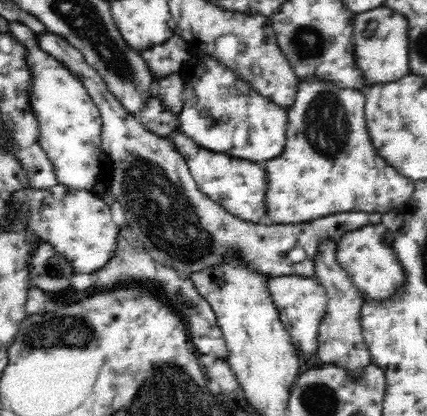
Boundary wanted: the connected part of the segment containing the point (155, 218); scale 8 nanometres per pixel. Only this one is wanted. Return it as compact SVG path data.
M49 30L35 34L37 49L53 56L69 72L73 72L81 82L87 93L97 104L101 111L102 120L102 148L113 164L109 193L114 196L114 202L119 202L125 213L126 226L135 232L135 236L143 242L145 252L157 263L167 267L191 274L205 267L217 264L221 260L222 253L226 249L239 252L253 268L271 277L297 275L313 277L315 274L316 256L323 243L339 243L341 236L348 232L359 230L365 226L378 225L381 223L381 213L370 212L340 212L304 223L271 223L251 224L238 219L227 212L220 204L214 203L204 192L200 191L184 155L176 148L168 136L162 137L157 133L145 128L136 115L126 111L115 96L107 89L105 82L98 72L95 72L86 63L82 53L73 47L67 39Z

